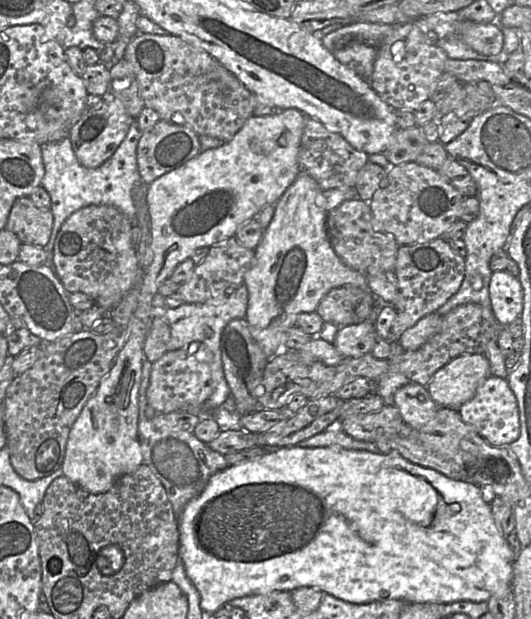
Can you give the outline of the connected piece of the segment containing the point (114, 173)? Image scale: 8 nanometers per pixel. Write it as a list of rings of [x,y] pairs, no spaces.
[[[135,119],[115,153],[97,168],[86,168],[79,163],[69,137],[41,145],[45,169],[41,186],[50,196],[50,210],[54,219],[51,237],[57,237],[63,223],[74,212],[89,205],[113,206],[125,214],[134,227],[136,208],[133,190],[142,183],[137,165],[137,146],[141,135],[138,121]]]

